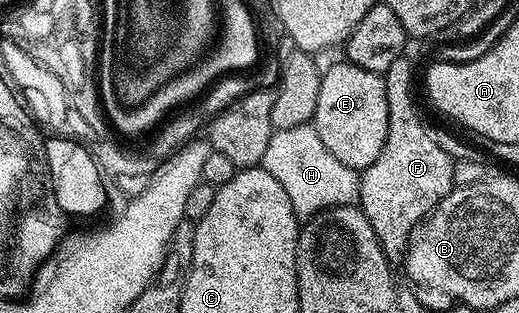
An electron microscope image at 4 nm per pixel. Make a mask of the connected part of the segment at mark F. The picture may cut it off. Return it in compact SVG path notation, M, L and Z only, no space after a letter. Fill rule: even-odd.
M402 55L390 63L390 67L383 73L386 83L386 103L388 104L388 134L382 155L370 163L360 173L360 200L358 208L370 219L370 227L374 227L376 237L384 249L384 254L389 262L396 263L403 258L408 242L412 240L419 224L425 220L434 210L436 205L446 195L451 193L453 158L448 158L448 153L428 134L420 113L416 110L416 101L412 98L412 61L408 55Z

